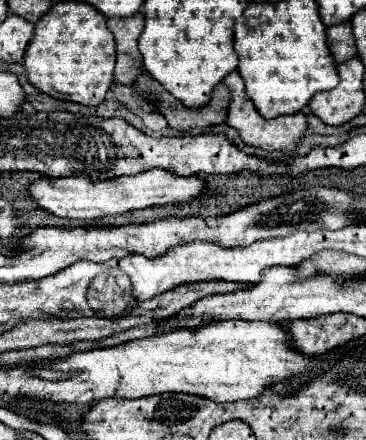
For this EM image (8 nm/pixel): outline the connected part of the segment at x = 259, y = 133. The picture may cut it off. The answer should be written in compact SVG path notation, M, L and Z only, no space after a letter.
M232 71L224 83L228 83L230 91L232 91L232 101L230 101L230 109L228 109L228 119L226 123L230 127L234 127L240 135L240 139L246 143L246 145L252 145L252 147L260 147L264 151L290 151L294 147L300 145L302 141L302 135L308 127L306 123L306 115L304 113L296 113L296 115L282 115L282 117L276 117L276 119L264 119L260 117L260 113L256 111L256 107L252 107L252 101L248 99L246 91L244 91L244 79L240 77L238 71Z

